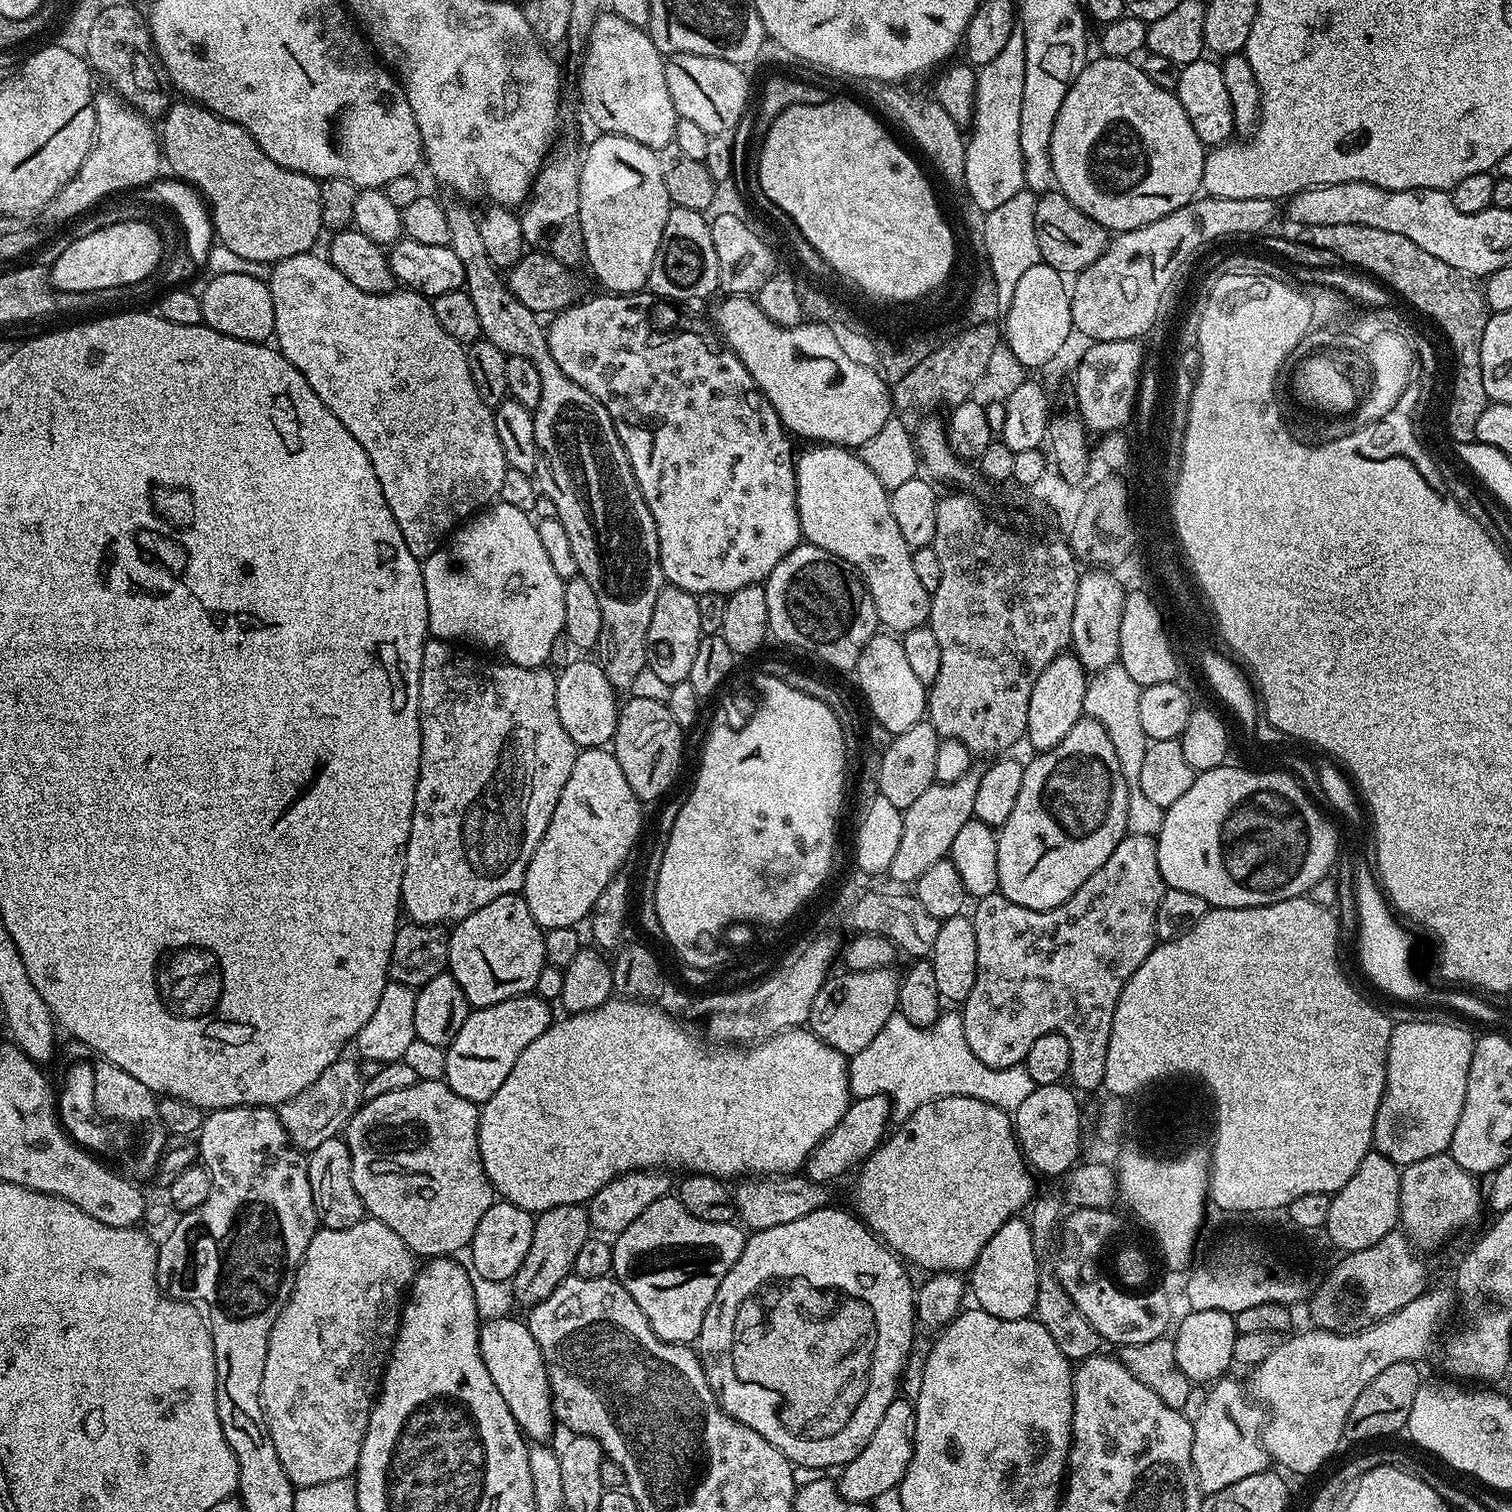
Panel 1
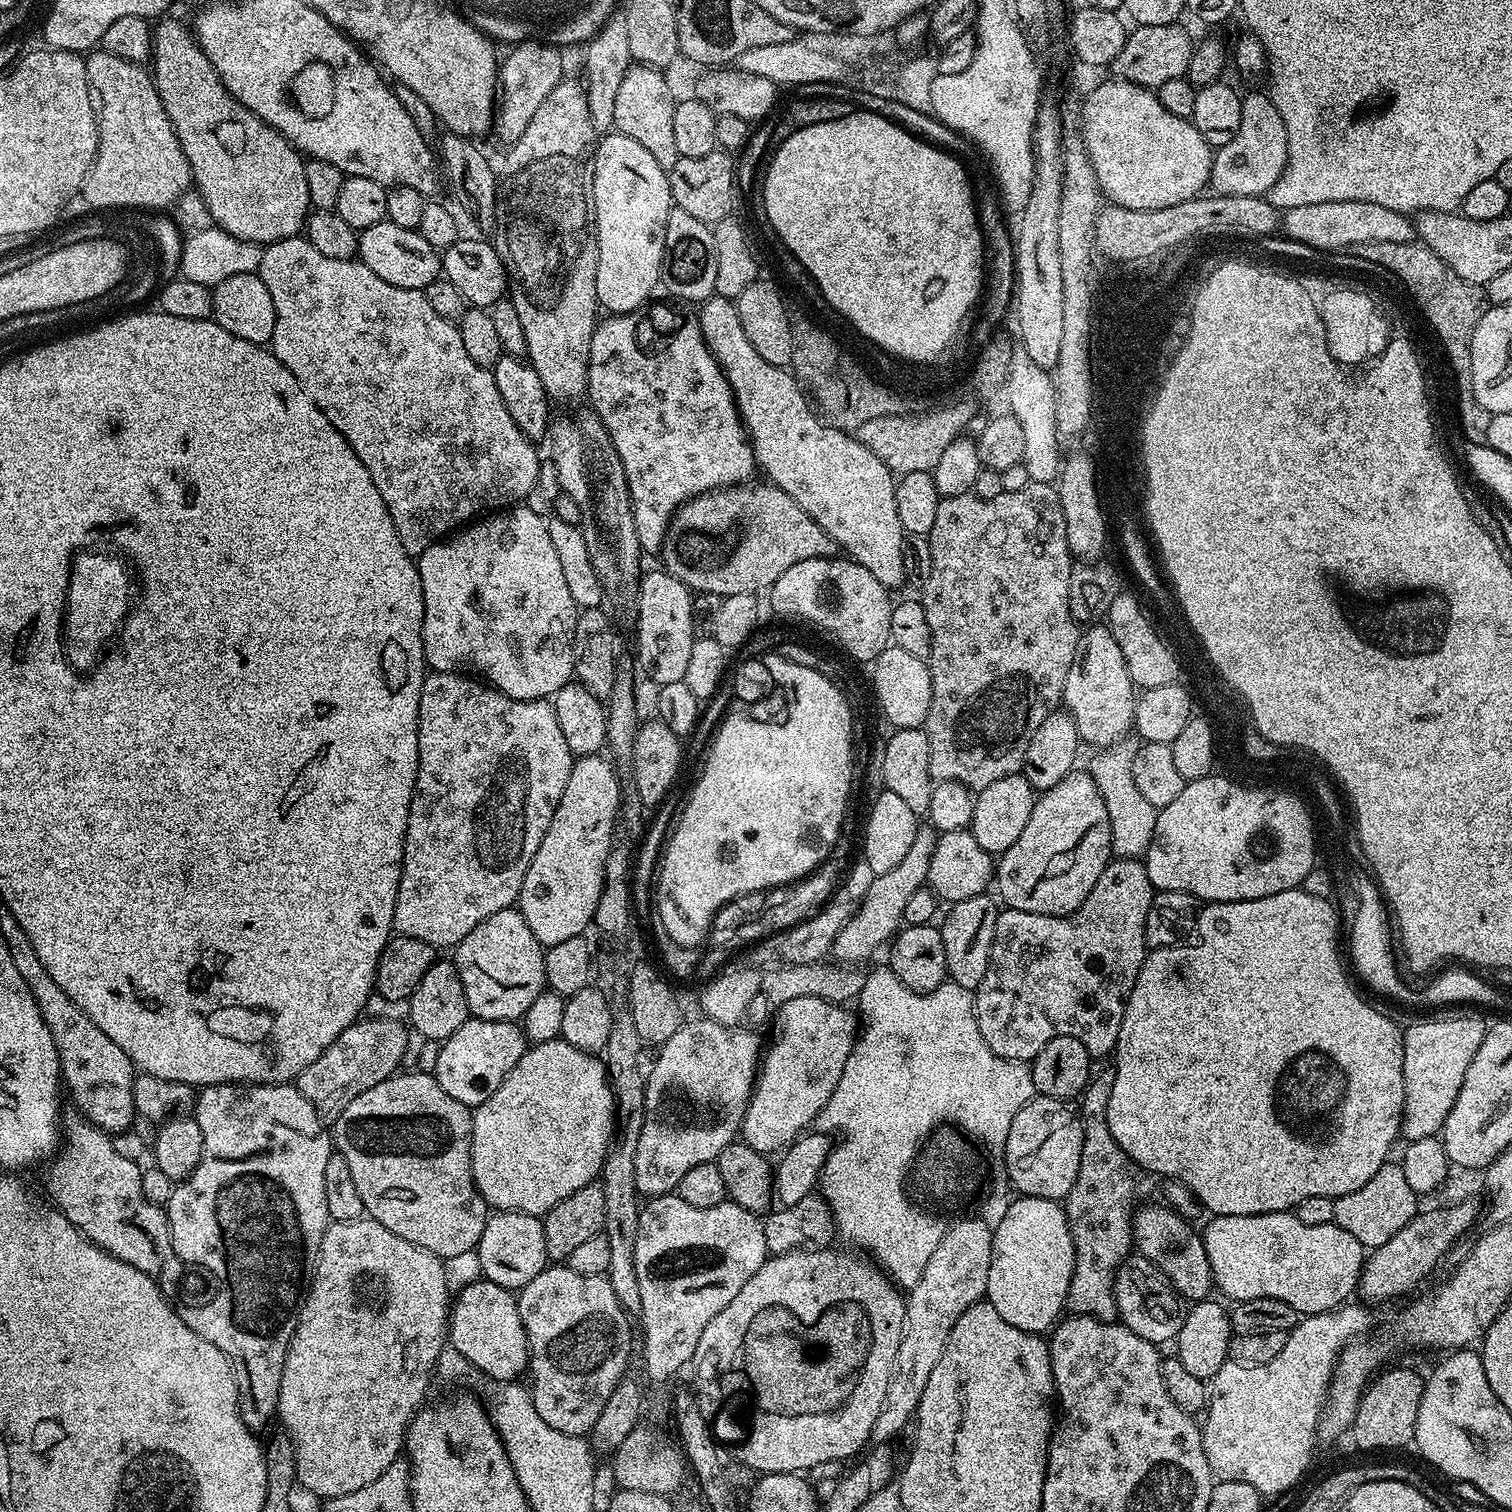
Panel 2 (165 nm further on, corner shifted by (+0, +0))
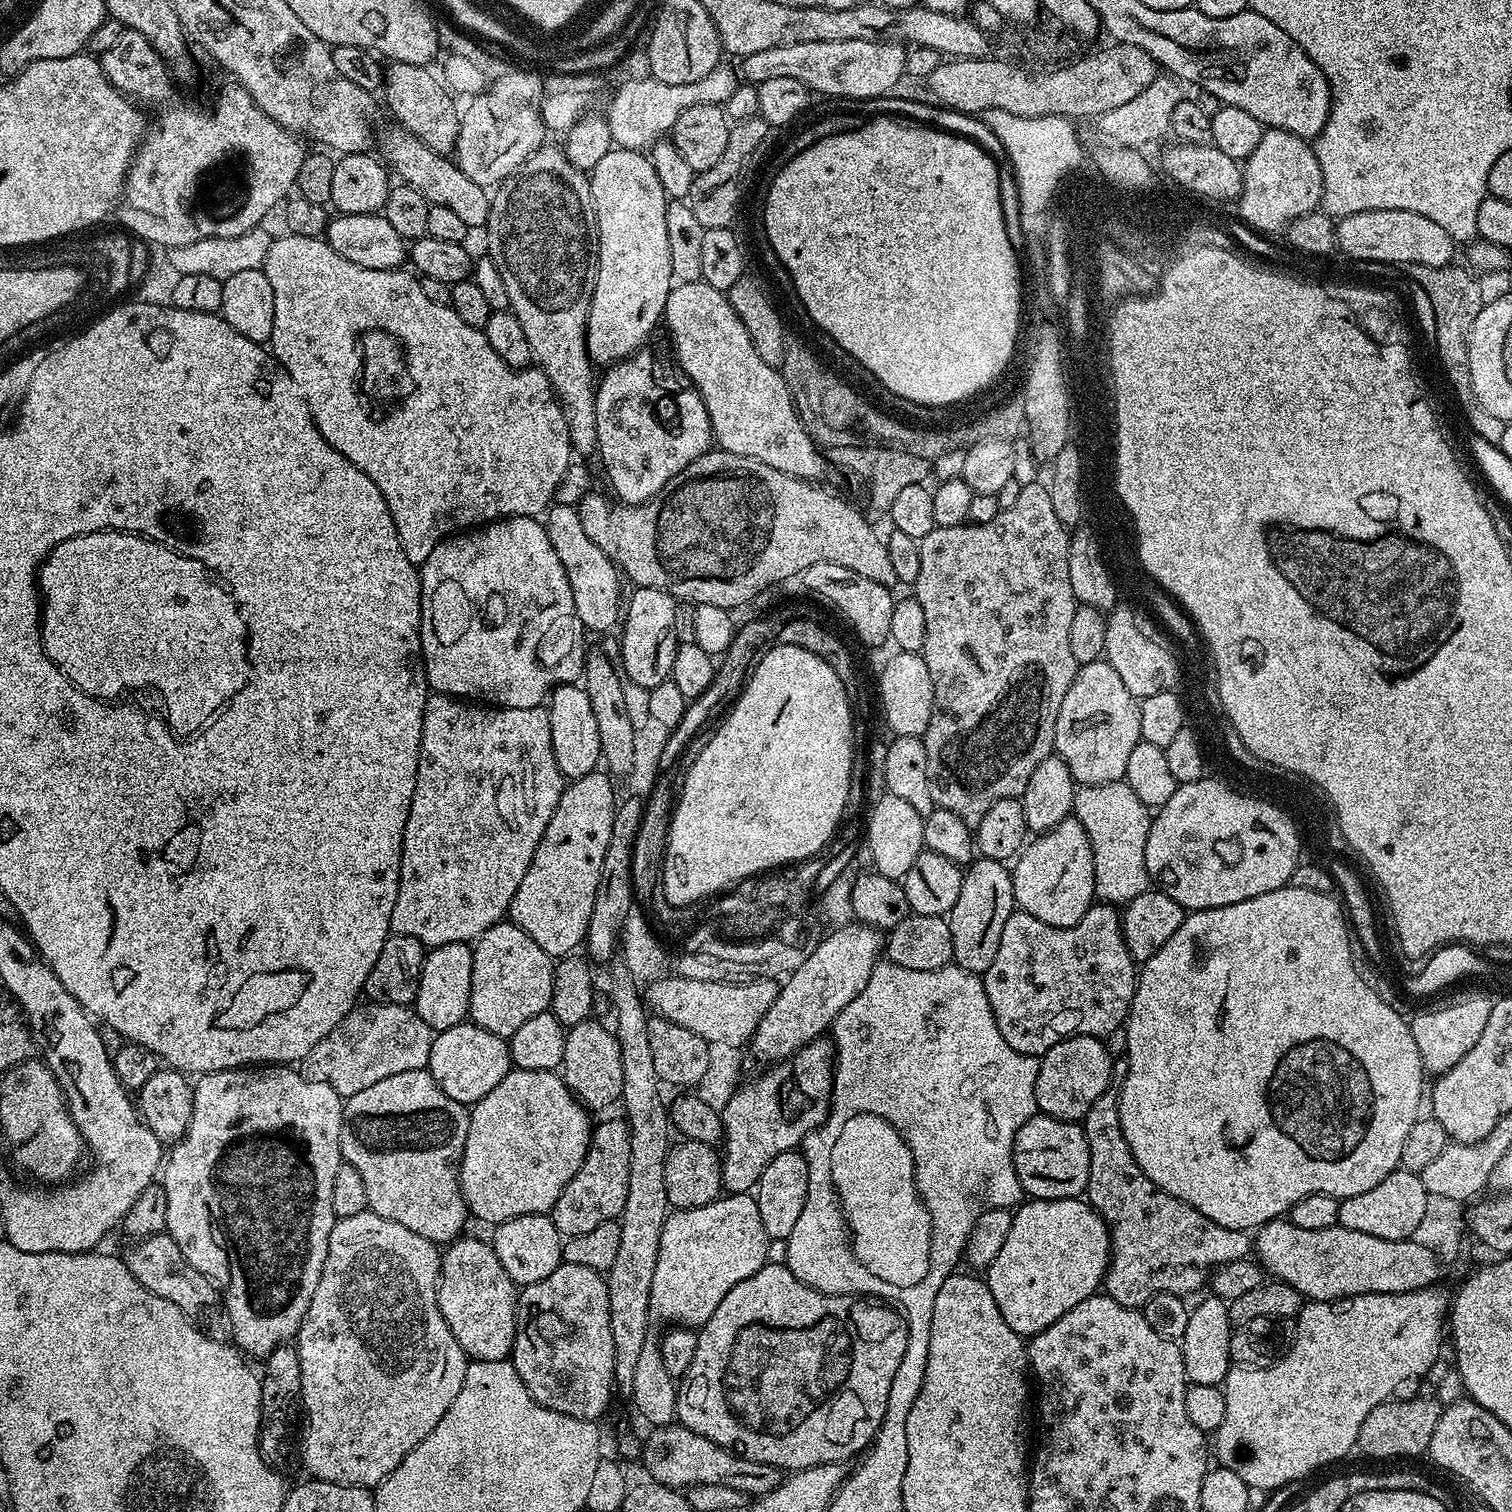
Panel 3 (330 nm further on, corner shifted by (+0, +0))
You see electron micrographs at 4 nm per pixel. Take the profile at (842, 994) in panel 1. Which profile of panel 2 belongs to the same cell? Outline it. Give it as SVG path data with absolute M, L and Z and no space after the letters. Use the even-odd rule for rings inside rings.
M807 996L806 998L790 998L790 1002L779 1005L776 1016L776 1037L772 1040L772 1045L767 1045L766 1051L763 1053L762 1059L758 1065L758 1075L756 1077L756 1086L752 1090L752 1096L748 1100L744 1120L740 1124L740 1132L742 1133L743 1143L750 1145L756 1152L765 1154L779 1153L781 1149L792 1143L797 1136L801 1135L805 1130L813 1127L816 1116L822 1110L822 1106L826 1106L826 1102L830 1102L830 1094L834 1094L834 1086L838 1086L838 1078L842 1078L842 1069L846 1067L846 1058L850 1058L852 1047L856 1045L858 1039L858 1016L855 1011L851 1012L851 1007L843 1004L832 1004L828 1000L823 1000L817 996Z

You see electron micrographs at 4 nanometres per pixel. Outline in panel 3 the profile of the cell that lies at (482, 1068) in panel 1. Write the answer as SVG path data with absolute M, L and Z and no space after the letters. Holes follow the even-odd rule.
M465 1022L433 1035L427 1071L454 1102L465 1106L477 1104L513 1067L509 1041L498 1034L490 1034L490 1030L482 1030L477 1024Z

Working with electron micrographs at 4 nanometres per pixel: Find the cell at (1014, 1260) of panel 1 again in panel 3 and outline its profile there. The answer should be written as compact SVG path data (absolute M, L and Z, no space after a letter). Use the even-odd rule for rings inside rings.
M1029 1199L1012 1212L1010 1234L1006 1234L1006 1242L1002 1250L998 1250L998 1258L994 1258L994 1262L988 1265L986 1279L990 1294L994 1294L994 1302L998 1302L998 1310L1002 1310L1002 1318L1006 1318L1006 1326L1010 1326L1010 1330L1020 1336L1031 1338L1046 1330L1046 1326L1058 1322L1058 1318L1062 1318L1066 1310L1074 1310L1078 1302L1101 1291L1111 1255L1112 1238L1109 1226L1087 1199Z

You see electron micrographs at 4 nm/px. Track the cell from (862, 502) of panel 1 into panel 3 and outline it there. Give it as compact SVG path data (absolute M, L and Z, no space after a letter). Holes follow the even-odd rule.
M702 279L677 283L666 298L662 320L665 325L668 323L672 331L675 363L692 379L692 384L700 392L719 451L766 462L766 466L774 466L774 470L782 470L782 474L797 476L800 480L819 481L826 465L825 453L804 429L781 369L762 362L758 350L754 350L754 342L750 342L750 334L746 334L746 326L742 326L742 318L734 314L734 306L730 306L727 295L714 290L714 286Z

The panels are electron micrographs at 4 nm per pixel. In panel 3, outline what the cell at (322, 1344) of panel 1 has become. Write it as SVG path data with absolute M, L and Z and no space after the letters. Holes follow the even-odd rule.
M372 1211L342 1216L330 1230L326 1262L322 1266L322 1278L318 1278L318 1290L314 1290L314 1298L310 1298L310 1310L306 1310L306 1318L300 1331L294 1337L294 1347L302 1366L302 1412L306 1417L306 1427L302 1432L302 1460L309 1477L349 1484L355 1488L375 1489L393 1470L442 1422L442 1414L450 1410L450 1402L458 1398L458 1390L462 1390L462 1378L466 1378L470 1360L465 1356L462 1346L454 1338L450 1326L446 1326L446 1318L442 1318L442 1310L438 1306L436 1286L440 1282L440 1261L442 1252L431 1240L422 1238L422 1234L414 1234L414 1230L406 1230L398 1222L390 1222Z

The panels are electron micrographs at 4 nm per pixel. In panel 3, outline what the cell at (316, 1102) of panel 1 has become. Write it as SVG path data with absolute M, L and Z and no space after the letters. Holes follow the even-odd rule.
M361 1003L353 1008L310 1054L302 1061L305 1076L326 1082L334 1086L334 1090L342 1098L358 1094L358 1090L366 1090L366 1086L374 1086L374 1082L382 1082L382 1078L391 1078L393 1074L406 1074L406 1070L427 1069L430 1050L432 1049L433 1031L416 1013L415 1007L407 1004L374 1004Z

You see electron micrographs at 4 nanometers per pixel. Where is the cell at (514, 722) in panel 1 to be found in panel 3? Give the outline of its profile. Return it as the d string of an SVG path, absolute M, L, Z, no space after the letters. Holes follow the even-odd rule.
M429 695L424 707L424 721L422 722L416 793L410 802L410 814L406 818L406 826L404 827L398 898L394 902L394 910L392 911L391 931L397 936L418 938L429 949L434 949L450 942L458 942L459 944L475 942L479 940L482 933L490 930L490 926L501 923L508 916L508 907L514 894L518 894L522 874L526 874L526 870L530 870L534 850L538 850L538 842L542 842L542 834L546 834L546 826L558 806L565 787L566 778L558 770L558 762L554 762L554 746L550 738L550 718L547 707L477 706L475 703L465 702L454 696Z

